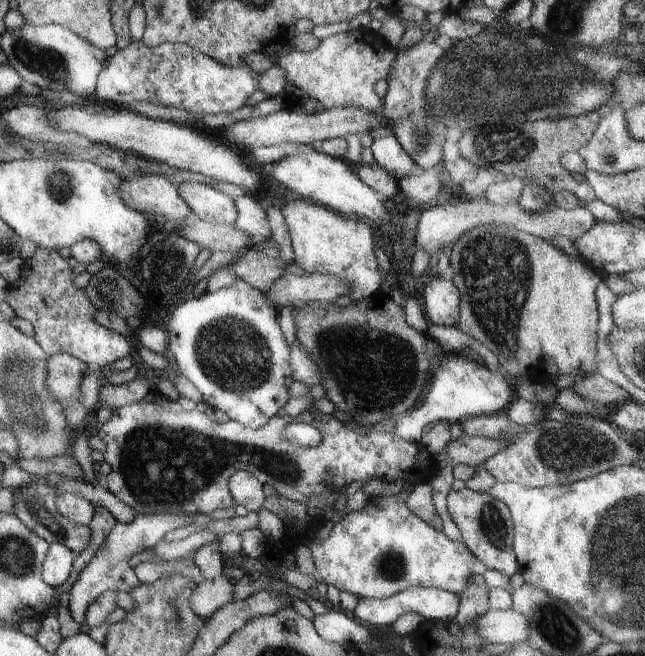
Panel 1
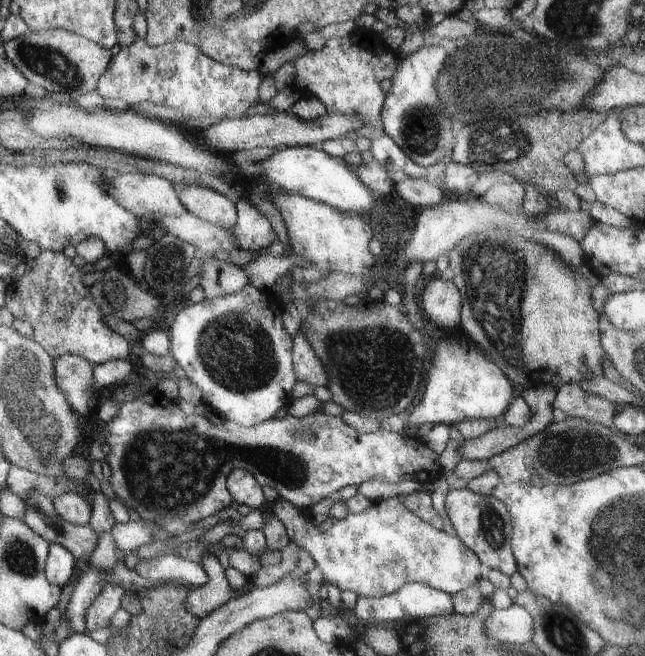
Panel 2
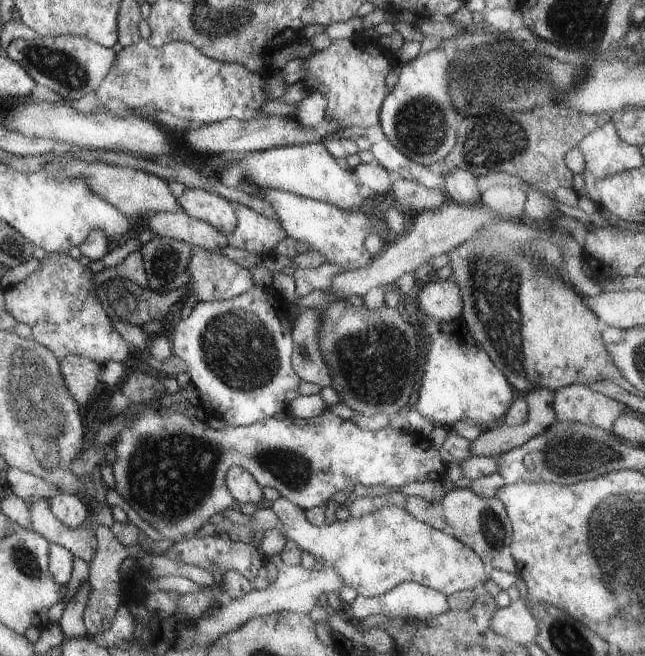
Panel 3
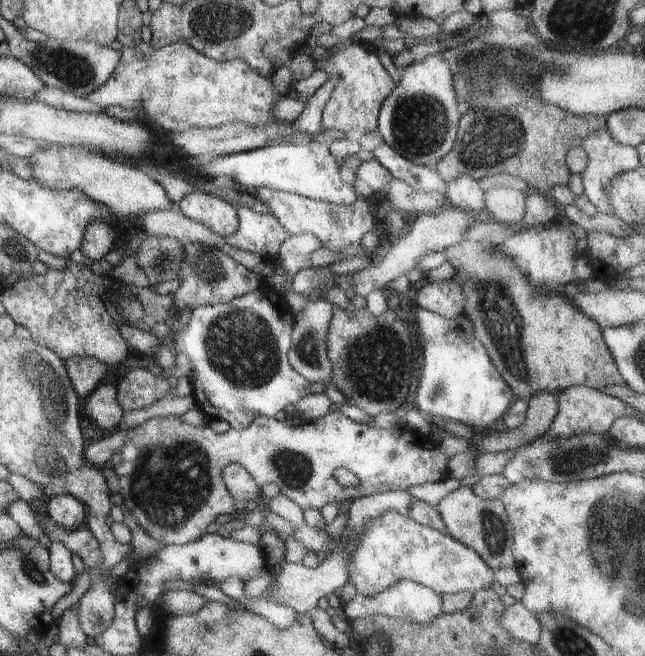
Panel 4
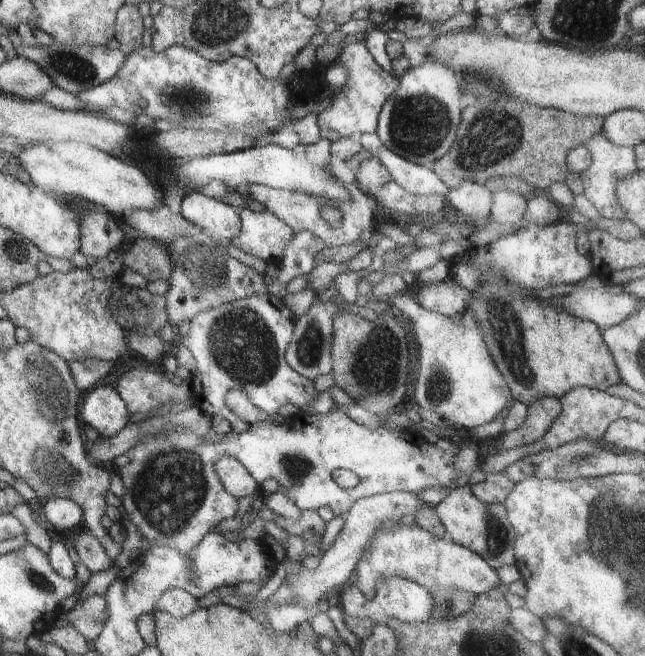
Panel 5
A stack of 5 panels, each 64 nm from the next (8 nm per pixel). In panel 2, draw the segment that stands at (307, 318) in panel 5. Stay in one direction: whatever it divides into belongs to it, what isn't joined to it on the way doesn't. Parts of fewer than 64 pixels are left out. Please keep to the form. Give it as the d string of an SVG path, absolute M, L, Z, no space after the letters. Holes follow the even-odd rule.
M303 334L293 336L291 360L293 360L293 374L295 374L297 382L307 382L313 388L327 386L327 372L323 370L321 362L317 360L315 352L311 350L311 346Z

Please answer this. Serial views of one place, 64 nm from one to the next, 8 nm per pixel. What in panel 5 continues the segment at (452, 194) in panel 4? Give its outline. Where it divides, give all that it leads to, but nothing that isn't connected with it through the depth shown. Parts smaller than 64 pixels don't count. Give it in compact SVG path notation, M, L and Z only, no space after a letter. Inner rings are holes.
M461 182L445 196L453 206L455 214L465 218L467 222L475 224L487 222L487 216L491 212L491 192L485 186L477 182Z

